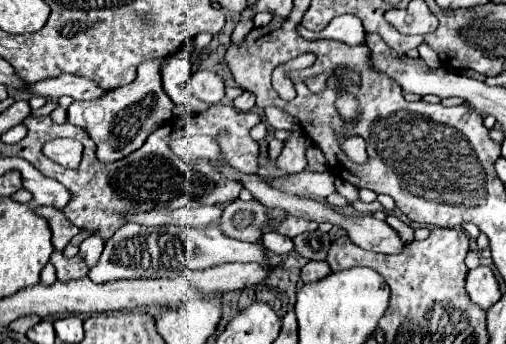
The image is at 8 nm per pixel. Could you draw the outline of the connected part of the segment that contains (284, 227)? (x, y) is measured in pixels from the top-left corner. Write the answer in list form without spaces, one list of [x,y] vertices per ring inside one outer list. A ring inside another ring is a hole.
[[[289,216],[283,224],[281,224],[281,228],[277,228],[277,232],[281,232],[281,234],[285,234],[285,236],[291,236],[291,238],[295,238],[297,234],[301,234],[301,232],[313,232],[318,228],[318,223],[309,222],[309,220],[303,220],[303,218],[295,218],[295,216]]]

